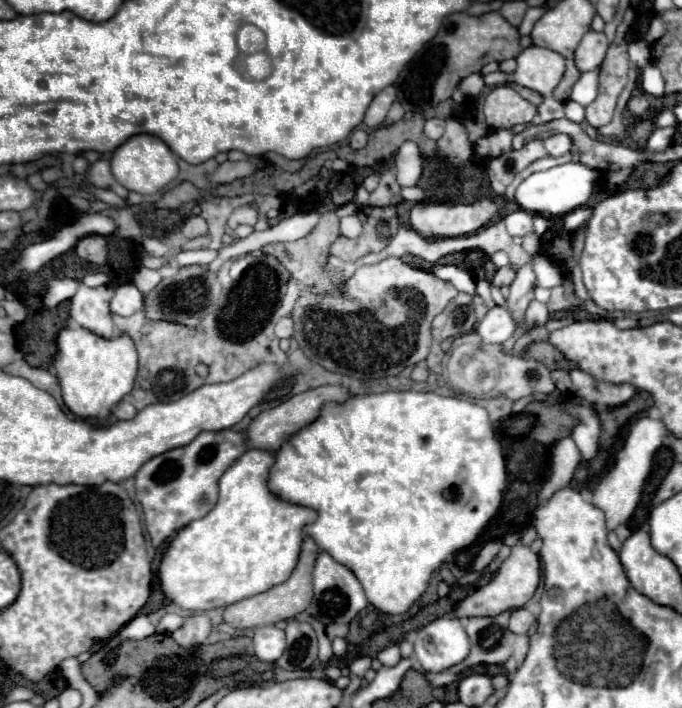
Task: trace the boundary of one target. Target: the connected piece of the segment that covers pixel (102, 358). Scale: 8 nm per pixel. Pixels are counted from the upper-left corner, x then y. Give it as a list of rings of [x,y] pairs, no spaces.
[[[62,328],[56,338],[58,352],[54,356],[54,372],[62,386],[64,404],[80,418],[104,418],[112,408],[130,394],[138,370],[136,346],[128,334],[102,340],[86,328]]]

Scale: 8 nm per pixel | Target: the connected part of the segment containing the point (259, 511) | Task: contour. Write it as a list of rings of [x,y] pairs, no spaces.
[[[246,450],[218,480],[220,492],[216,506],[200,520],[192,520],[186,528],[178,530],[162,552],[158,582],[162,594],[184,610],[206,612],[230,606],[246,596],[262,594],[288,580],[294,564],[298,562],[302,546],[302,528],[316,520],[316,512],[304,506],[288,504],[268,490],[268,470],[274,464],[272,452]]]

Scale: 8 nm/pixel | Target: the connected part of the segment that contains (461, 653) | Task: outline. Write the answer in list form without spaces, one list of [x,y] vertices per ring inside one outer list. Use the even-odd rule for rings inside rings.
[[[452,614],[422,626],[414,636],[414,654],[426,672],[442,672],[462,662],[470,652],[470,640]]]

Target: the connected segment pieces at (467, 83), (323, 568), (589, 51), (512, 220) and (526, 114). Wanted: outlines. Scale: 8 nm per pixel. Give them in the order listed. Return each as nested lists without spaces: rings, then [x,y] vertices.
[[[470,74],[470,76],[466,76],[466,78],[460,82],[460,90],[462,90],[466,96],[476,96],[476,94],[480,94],[482,88],[484,88],[482,74]]]
[[[320,552],[316,562],[314,562],[314,572],[312,572],[312,588],[314,588],[314,598],[312,604],[308,606],[308,614],[316,620],[320,620],[322,624],[350,624],[354,620],[354,616],[364,610],[368,606],[366,594],[362,584],[358,584],[358,578],[342,564],[338,564],[336,560],[332,560],[330,554]]]
[[[588,30],[586,36],[582,38],[580,46],[576,48],[576,66],[582,72],[596,70],[602,64],[604,56],[606,56],[606,50],[608,50],[606,34],[604,32]]]
[[[526,210],[510,212],[508,216],[504,216],[504,224],[506,224],[506,230],[510,236],[526,236],[534,230],[532,228],[532,214]]]
[[[498,86],[486,96],[484,114],[492,130],[502,130],[516,124],[530,124],[536,116],[536,106],[522,102],[522,96],[510,86]]]

